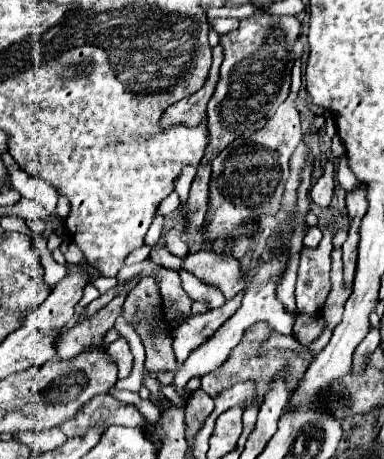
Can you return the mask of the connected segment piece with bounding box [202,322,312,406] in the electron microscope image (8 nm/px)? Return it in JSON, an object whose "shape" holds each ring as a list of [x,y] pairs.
{"shape":[[[258,322],[254,326],[250,326],[242,338],[242,342],[232,350],[232,356],[228,358],[226,364],[222,364],[218,370],[206,374],[206,378],[202,376],[202,390],[216,398],[222,390],[228,390],[230,386],[238,384],[238,382],[246,382],[250,380],[254,386],[256,386],[256,396],[254,396],[254,404],[260,406],[264,402],[264,396],[266,392],[270,390],[270,384],[282,376],[286,380],[286,388],[288,392],[292,394],[296,388],[298,388],[298,382],[302,380],[304,376],[304,370],[308,368],[308,364],[312,360],[308,358],[302,358],[300,354],[296,354],[294,350],[282,350],[282,348],[272,348],[272,350],[262,350],[262,344],[270,338],[272,330],[266,326],[266,322]]]}

